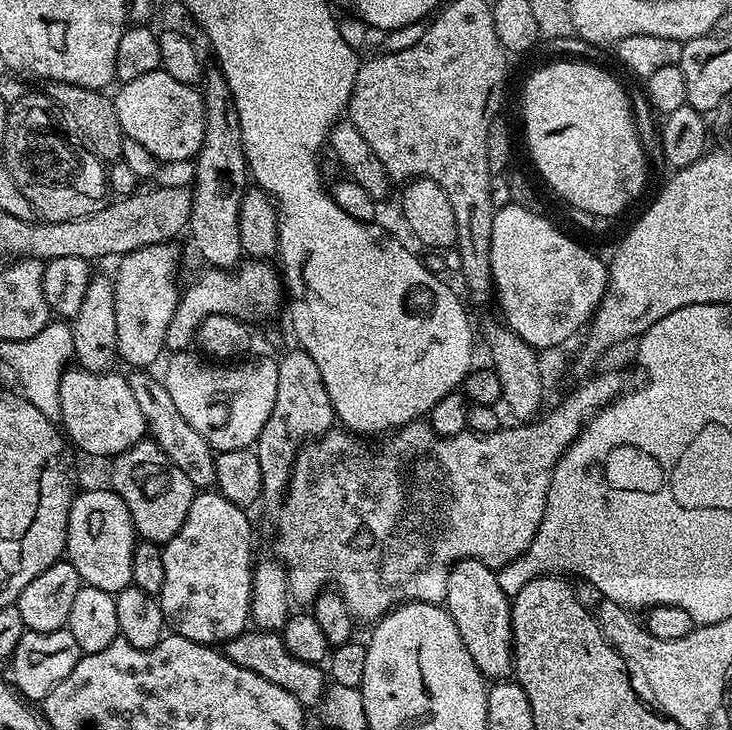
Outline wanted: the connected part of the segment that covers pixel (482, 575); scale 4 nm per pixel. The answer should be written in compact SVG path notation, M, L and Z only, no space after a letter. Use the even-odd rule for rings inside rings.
M459 560L452 568L448 579L448 599L446 607L452 616L474 666L492 682L511 677L514 672L512 650L512 605L509 593L504 593L500 580L493 569L477 560Z

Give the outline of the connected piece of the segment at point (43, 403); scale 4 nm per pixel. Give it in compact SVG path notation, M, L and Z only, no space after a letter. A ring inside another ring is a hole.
M60 318L53 319L38 334L34 334L34 338L9 340L6 348L8 364L16 371L16 380L20 383L19 391L30 403L38 406L46 418L55 421L60 415L60 383L66 365L73 359L71 323Z

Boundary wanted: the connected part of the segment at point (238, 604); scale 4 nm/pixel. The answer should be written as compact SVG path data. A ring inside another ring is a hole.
M216 490L201 491L192 499L186 522L182 530L164 549L166 562L166 582L158 597L164 619L174 627L175 635L184 636L199 644L220 646L233 640L239 632L245 631L250 624L250 601L252 599L252 524L248 521L249 513L230 502Z

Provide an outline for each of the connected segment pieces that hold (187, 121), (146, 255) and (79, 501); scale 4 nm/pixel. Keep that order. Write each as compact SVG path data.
M162 70L142 74L142 78L125 80L119 85L120 89L114 92L118 122L122 126L125 137L138 146L146 146L157 162L178 162L179 160L192 160L200 151L204 142L204 98L199 87L184 82L178 78L170 78Z
M172 242L151 244L119 257L114 275L114 314L118 322L118 356L136 370L144 370L165 351L166 326L174 318L181 285L176 285L176 247Z
M111 490L80 492L72 501L68 519L67 559L78 570L81 581L89 588L118 593L132 584L132 555L138 537L130 510L118 493Z

